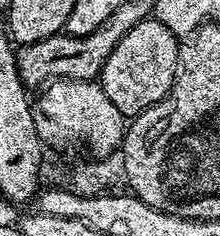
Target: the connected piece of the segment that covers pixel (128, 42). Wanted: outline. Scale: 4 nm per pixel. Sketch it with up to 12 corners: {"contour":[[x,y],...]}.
{"contour":[[142,20],[100,77],[125,118],[168,94],[179,37]]}

